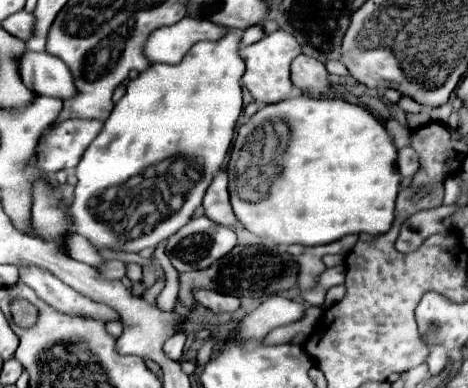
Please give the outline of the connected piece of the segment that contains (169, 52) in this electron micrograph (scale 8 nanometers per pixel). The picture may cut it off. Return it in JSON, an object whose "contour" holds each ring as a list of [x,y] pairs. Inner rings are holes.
{"contour":[[[184,17],[182,21],[154,31],[144,47],[146,57],[152,63],[180,63],[188,49],[198,41],[220,41],[228,33],[228,27],[212,21],[200,21]]]}

